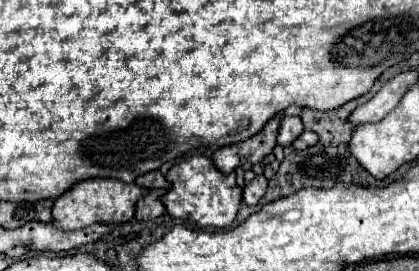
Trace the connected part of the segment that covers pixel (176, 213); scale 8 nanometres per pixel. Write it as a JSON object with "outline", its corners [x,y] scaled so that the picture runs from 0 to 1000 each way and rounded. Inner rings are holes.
{"outline":[[[470,568],[470,576],[437,583],[399,635],[394,657],[403,664],[408,694],[389,723],[389,753],[413,804],[461,819],[480,841],[494,841],[494,834],[537,841],[561,812],[575,753],[575,694],[561,672],[561,635],[551,642],[523,635],[499,576]]]}

